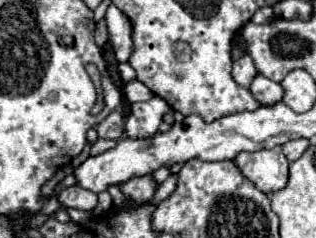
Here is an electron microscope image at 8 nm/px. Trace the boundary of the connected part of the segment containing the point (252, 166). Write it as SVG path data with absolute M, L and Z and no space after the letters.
M281 146L259 152L241 152L235 158L235 164L241 174L265 194L277 192L287 184L289 162L281 152Z

